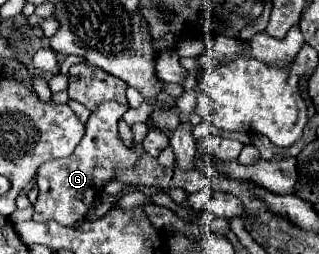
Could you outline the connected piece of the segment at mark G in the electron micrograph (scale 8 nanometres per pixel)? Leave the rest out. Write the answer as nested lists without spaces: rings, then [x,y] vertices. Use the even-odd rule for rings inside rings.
[[[101,103],[93,113],[91,117],[87,119],[85,127],[85,137],[81,139],[81,143],[77,145],[77,149],[65,157],[65,159],[51,159],[47,163],[43,163],[39,167],[39,173],[37,173],[37,179],[39,179],[39,199],[37,203],[33,205],[33,221],[57,221],[61,225],[75,225],[79,221],[85,219],[87,211],[91,209],[93,205],[93,199],[97,198],[107,183],[111,183],[115,177],[117,177],[117,169],[133,169],[139,161],[139,153],[135,149],[129,149],[123,145],[123,141],[119,139],[117,135],[117,121],[123,117],[123,113],[129,109],[129,105],[119,105],[119,103]]]

